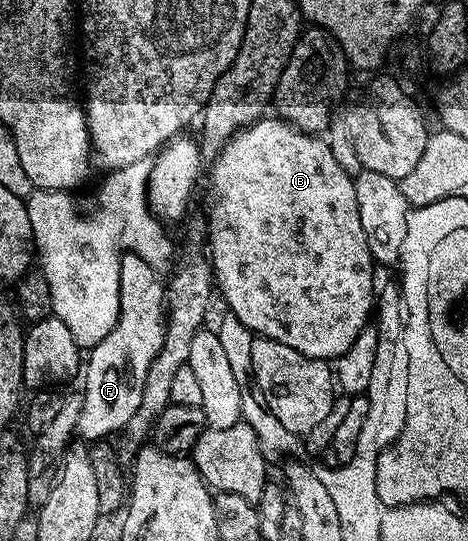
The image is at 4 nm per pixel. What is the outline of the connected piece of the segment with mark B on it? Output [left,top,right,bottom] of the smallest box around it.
[208,118,376,362]

